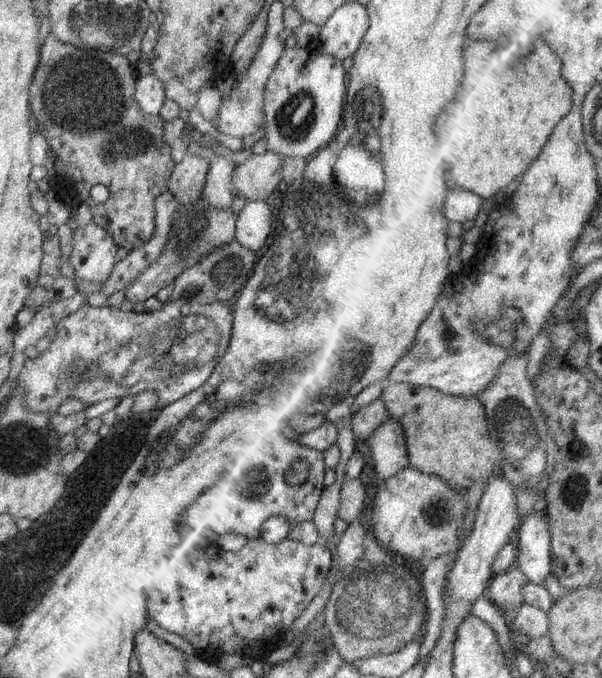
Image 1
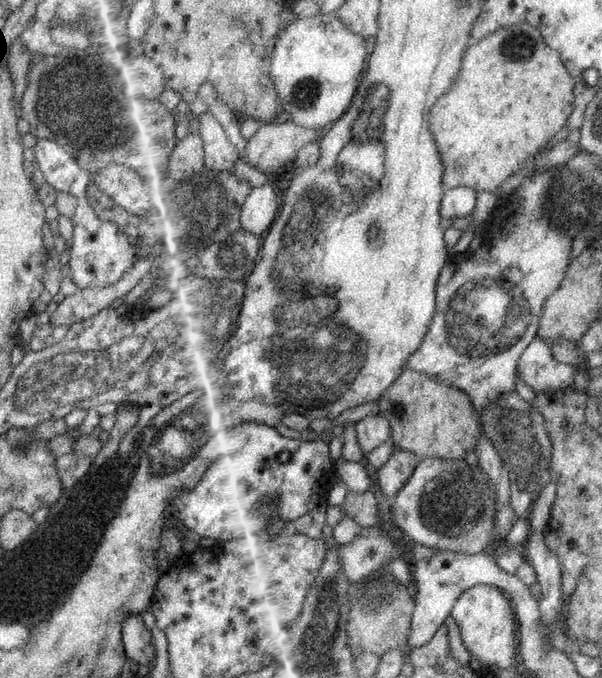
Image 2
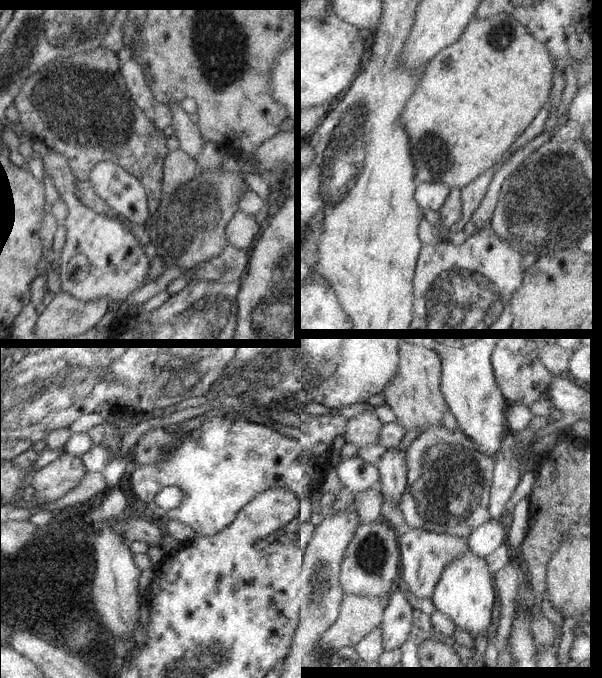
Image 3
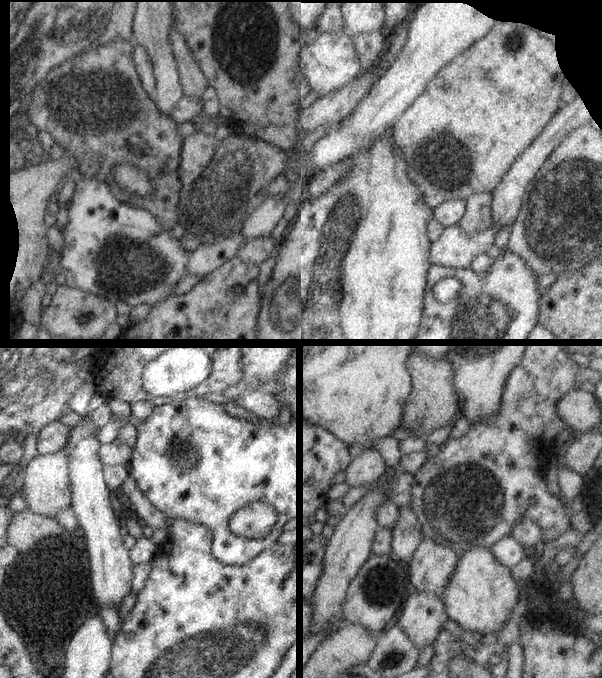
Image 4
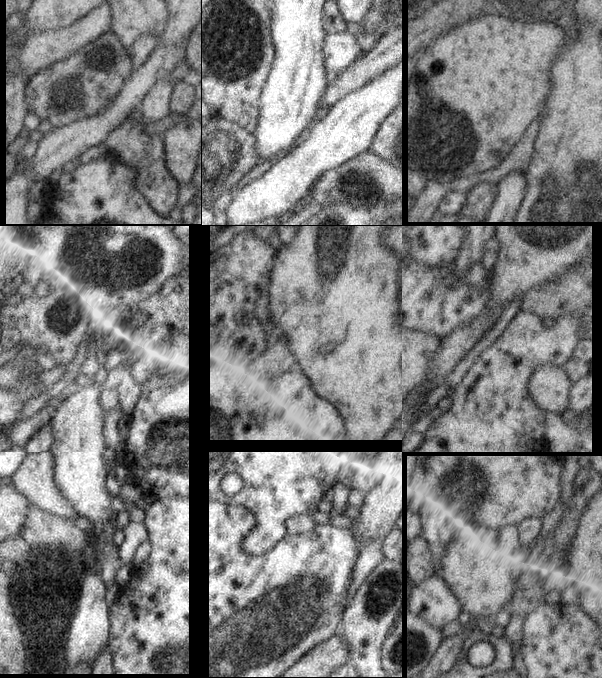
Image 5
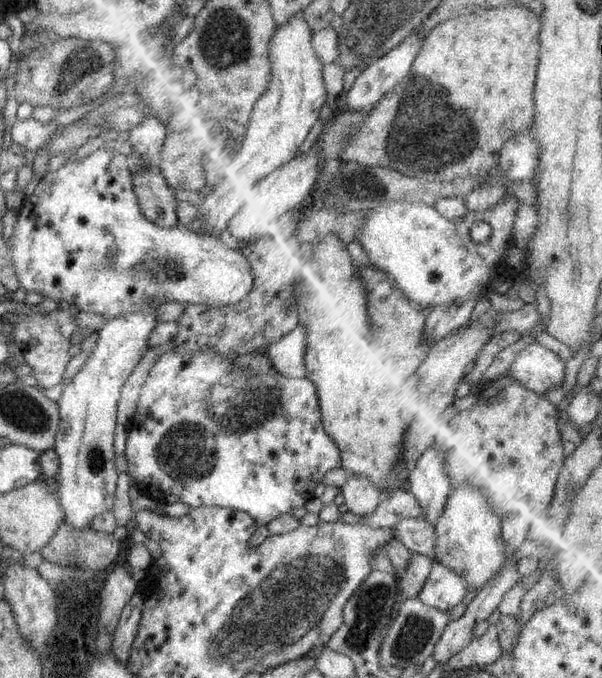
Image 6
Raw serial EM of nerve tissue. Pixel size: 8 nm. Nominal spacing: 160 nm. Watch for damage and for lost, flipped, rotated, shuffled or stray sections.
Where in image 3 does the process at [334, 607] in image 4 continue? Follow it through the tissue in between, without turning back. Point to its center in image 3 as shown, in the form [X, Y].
[316, 596]

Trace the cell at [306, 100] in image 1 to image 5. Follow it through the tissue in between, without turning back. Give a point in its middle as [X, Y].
[341, 50]

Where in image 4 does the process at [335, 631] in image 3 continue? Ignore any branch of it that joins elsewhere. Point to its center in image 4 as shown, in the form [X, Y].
[353, 645]

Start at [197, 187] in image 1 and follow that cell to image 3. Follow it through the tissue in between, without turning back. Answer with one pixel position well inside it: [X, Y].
[180, 167]

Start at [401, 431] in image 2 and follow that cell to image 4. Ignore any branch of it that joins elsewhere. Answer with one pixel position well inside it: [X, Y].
[433, 405]

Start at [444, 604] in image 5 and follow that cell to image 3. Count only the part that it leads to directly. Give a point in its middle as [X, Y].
[397, 623]

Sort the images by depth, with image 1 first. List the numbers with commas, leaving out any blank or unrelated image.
1, 2, 3, 4, 5, 6

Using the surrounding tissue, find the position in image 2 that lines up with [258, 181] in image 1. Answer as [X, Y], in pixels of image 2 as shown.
[262, 165]

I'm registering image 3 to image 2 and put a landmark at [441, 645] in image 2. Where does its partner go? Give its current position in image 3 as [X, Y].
[425, 638]

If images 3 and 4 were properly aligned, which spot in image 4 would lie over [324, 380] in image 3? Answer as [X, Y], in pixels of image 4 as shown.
[332, 407]

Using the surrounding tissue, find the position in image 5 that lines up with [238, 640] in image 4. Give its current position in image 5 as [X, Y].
[256, 634]

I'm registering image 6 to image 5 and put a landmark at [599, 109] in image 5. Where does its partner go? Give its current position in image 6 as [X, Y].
[597, 101]

